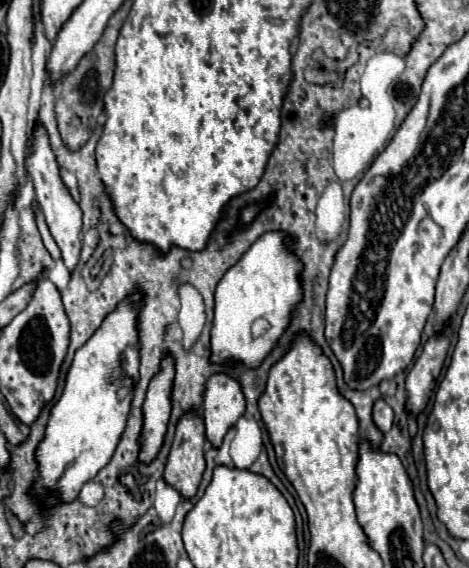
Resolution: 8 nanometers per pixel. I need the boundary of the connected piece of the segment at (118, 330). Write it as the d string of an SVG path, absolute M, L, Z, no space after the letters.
M134 292L122 300L72 358L66 372L64 390L50 408L44 440L36 446L36 496L40 496L44 504L56 504L56 500L76 500L80 488L108 464L118 446L130 414L134 386L140 378L140 306L140 292Z

